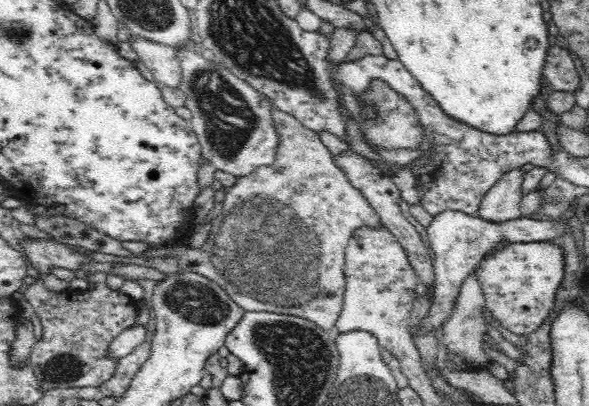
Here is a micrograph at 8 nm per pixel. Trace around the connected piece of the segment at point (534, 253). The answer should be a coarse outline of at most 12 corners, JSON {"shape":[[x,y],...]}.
{"shape":[[553,236],[498,242],[476,256],[484,313],[529,337],[563,278]]}

